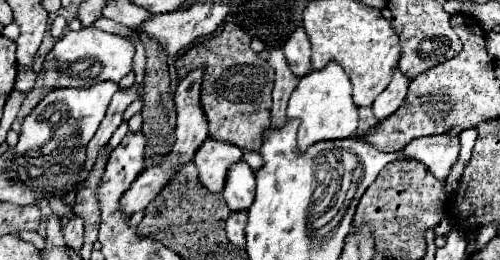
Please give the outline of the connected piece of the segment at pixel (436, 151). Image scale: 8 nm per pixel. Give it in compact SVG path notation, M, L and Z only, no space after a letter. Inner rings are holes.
M452 134L426 136L420 140L412 140L406 150L402 150L408 158L424 162L434 176L446 180L452 164L460 152L460 138Z

